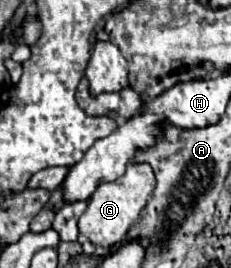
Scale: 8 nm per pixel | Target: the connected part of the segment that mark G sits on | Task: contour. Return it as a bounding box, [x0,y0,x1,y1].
[79,163,155,247]

